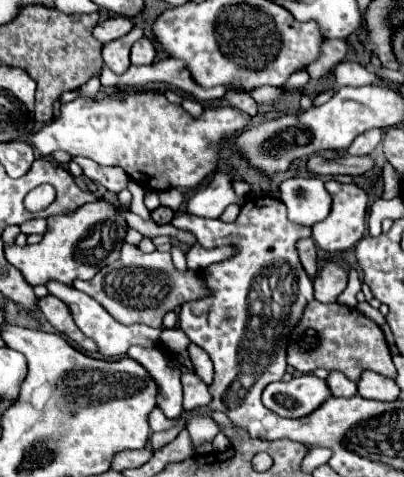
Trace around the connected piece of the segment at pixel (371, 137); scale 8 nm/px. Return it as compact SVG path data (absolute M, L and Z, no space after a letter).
M370 129L368 133L362 133L348 147L348 155L370 155L374 151L374 147L378 145L378 141L382 139L382 135L384 135L382 129Z

